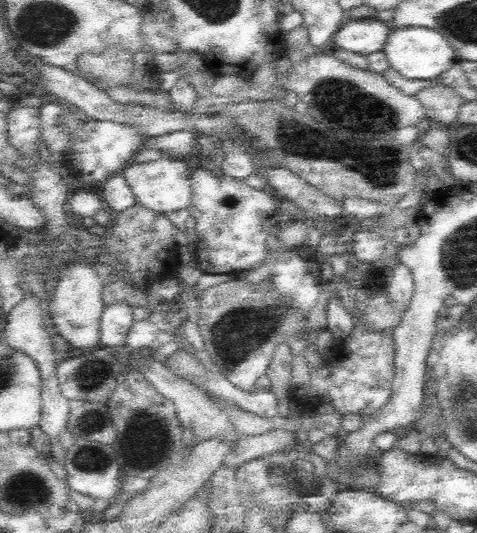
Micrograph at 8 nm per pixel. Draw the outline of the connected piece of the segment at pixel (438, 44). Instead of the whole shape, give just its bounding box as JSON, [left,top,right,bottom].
[384,28,460,80]

